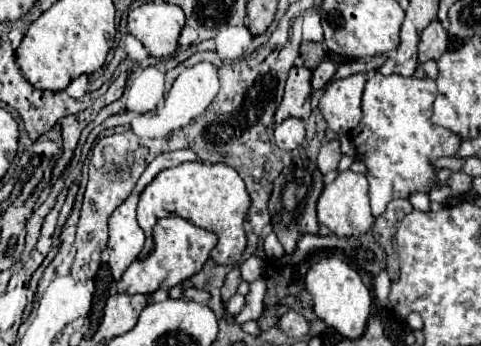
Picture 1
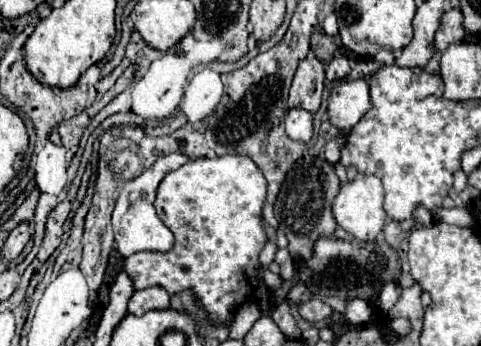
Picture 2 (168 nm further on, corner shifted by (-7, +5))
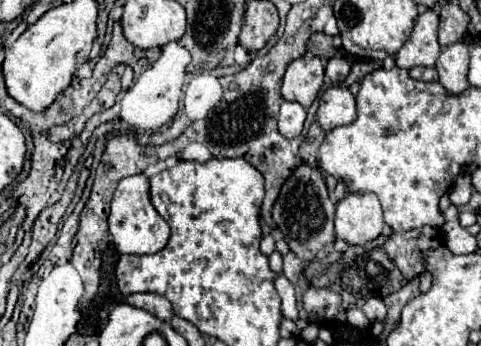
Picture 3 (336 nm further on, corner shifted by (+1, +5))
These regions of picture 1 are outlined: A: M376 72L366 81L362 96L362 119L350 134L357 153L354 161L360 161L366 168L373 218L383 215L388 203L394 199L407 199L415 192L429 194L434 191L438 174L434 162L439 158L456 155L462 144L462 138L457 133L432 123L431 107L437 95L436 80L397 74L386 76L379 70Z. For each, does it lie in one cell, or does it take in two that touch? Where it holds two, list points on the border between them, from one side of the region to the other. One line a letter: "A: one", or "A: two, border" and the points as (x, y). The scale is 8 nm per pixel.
A: one

